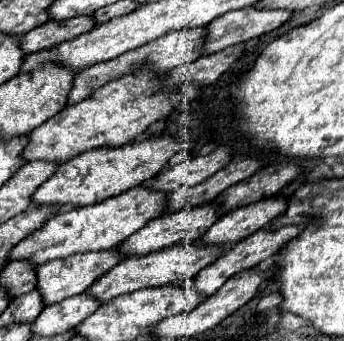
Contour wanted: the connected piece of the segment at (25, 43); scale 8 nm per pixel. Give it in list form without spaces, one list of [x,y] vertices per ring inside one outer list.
[[[76,16],[70,20],[62,20],[62,22],[48,20],[46,24],[24,34],[20,38],[20,48],[24,54],[32,54],[32,52],[44,50],[48,46],[60,44],[64,40],[72,40],[72,38],[80,36],[82,32],[88,32],[90,28],[94,28],[92,16]]]

